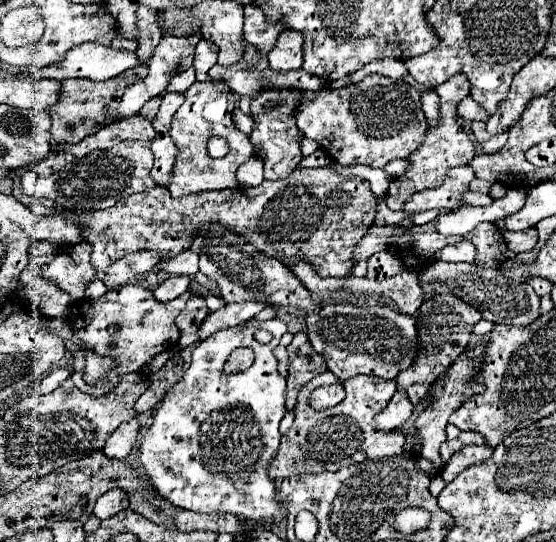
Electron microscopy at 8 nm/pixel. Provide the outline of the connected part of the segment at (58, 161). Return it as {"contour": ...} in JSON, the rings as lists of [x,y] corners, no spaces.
{"contour":[[[51,153],[47,159],[43,159],[41,163],[33,165],[33,171],[37,171],[39,175],[51,175],[55,171],[61,171],[67,163],[71,163],[75,157],[71,153]]]}

